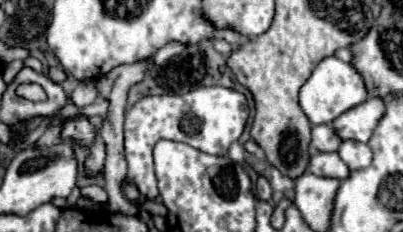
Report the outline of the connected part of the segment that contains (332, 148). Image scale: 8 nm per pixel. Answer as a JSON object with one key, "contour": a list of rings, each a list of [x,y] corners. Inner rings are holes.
{"contour":[[[318,124],[312,126],[312,148],[322,150],[322,152],[336,152],[340,146],[340,138],[334,132],[330,124]]]}

